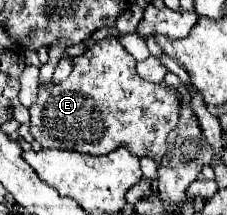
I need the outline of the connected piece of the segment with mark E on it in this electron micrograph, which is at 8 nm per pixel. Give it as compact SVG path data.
M109 36L76 58L74 72L66 80L58 84L44 82L38 86L38 100L30 106L30 134L42 144L42 148L64 148L102 156L118 146L126 146L138 158L150 156L160 162L166 152L166 136L178 124L180 104L182 96L174 86L168 86L166 82L150 86L150 82L140 78L136 72L136 60L114 36Z

